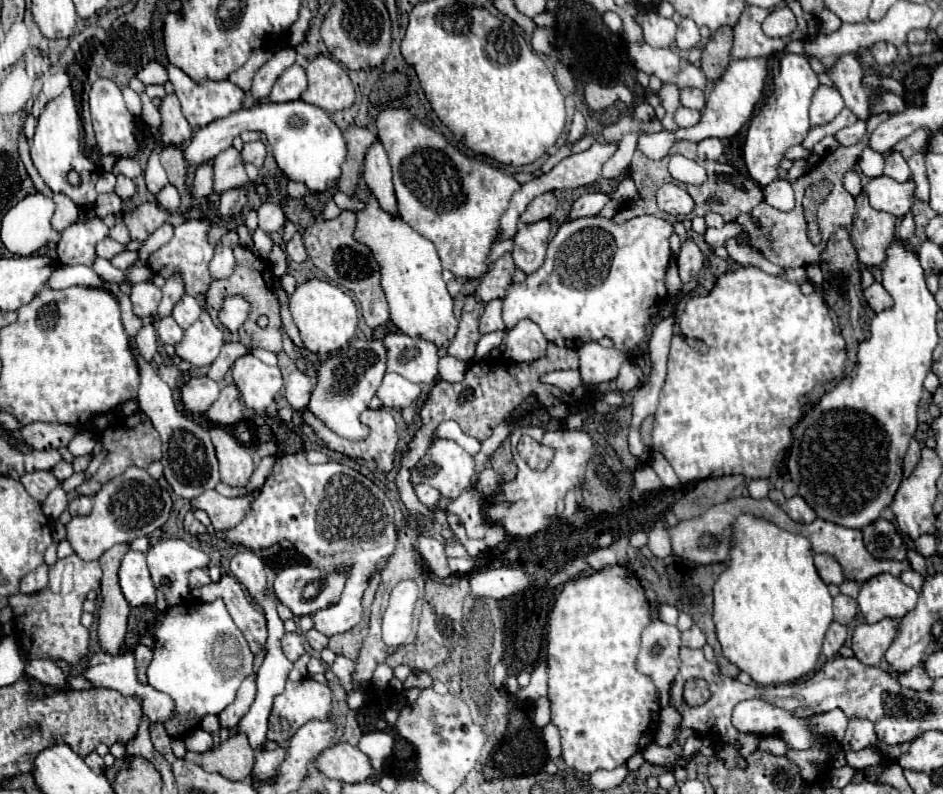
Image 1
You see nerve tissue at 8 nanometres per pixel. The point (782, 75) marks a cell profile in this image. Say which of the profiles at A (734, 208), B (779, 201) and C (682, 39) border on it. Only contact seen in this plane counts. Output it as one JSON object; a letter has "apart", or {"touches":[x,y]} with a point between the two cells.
{"A":{"touches":[754,181]},"B":{"touches":[771,181]},"C":"apart"}

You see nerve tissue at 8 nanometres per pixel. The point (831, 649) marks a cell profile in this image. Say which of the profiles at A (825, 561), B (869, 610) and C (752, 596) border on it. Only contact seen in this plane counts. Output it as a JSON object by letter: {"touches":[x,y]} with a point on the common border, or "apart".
{"A":"apart","B":"apart","C":{"touches":[823,638]}}

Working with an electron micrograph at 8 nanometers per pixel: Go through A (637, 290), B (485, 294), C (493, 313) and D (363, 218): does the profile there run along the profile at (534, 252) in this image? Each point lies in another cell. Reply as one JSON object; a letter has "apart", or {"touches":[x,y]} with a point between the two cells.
{"A":{"touches":[543,259]},"B":{"touches":[513,260]},"C":"apart","D":"apart"}

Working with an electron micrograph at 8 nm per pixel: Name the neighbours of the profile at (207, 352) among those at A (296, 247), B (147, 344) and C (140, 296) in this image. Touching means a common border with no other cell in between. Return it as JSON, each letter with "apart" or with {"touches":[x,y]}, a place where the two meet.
{"A":"apart","B":"apart","C":"apart"}

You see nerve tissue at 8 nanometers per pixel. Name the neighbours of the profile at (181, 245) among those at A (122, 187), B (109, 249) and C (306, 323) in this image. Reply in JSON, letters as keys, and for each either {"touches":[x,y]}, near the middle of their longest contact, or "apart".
{"A":"apart","B":"apart","C":"apart"}

